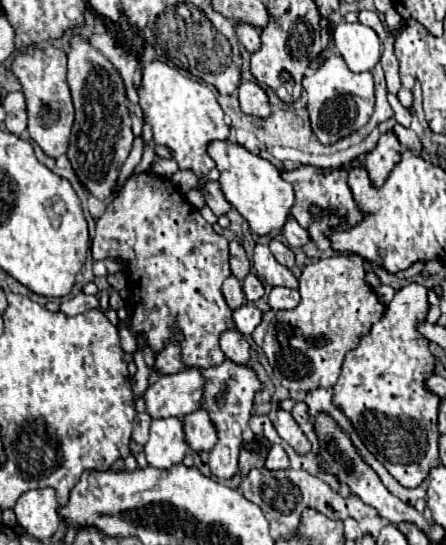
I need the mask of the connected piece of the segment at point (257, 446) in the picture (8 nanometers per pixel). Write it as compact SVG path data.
M254 439L250 443L244 443L242 445L242 451L240 451L240 475L246 477L246 473L250 473L250 469L260 469L264 467L264 461L266 461L266 453L270 451L270 443L266 439Z

